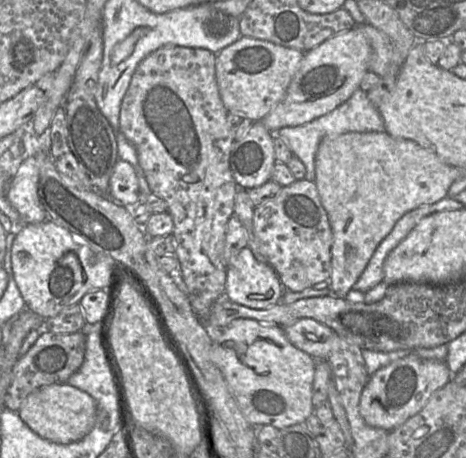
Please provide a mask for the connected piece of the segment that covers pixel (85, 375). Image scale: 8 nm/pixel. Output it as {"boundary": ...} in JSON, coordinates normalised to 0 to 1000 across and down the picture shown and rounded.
{"boundary":[[[221,697],[204,707],[185,707],[174,723],[185,734],[180,786],[174,801],[148,823],[142,836],[200,867],[210,882],[215,915],[230,895],[251,893],[251,921],[258,926],[251,856],[221,736]]]}

